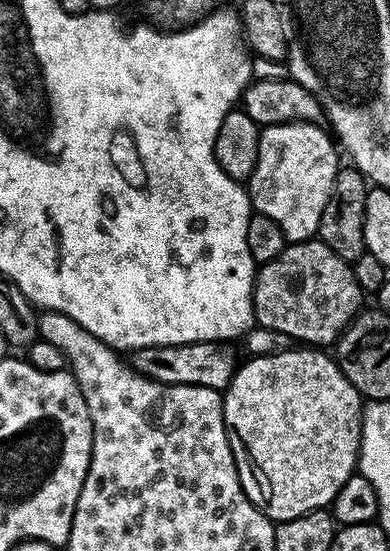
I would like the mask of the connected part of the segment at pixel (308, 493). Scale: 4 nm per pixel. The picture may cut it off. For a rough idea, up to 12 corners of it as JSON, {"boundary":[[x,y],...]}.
{"boundary":[[320,349],[222,392],[240,488],[277,524],[358,467],[362,396]]}

